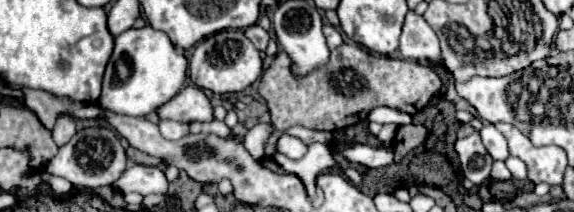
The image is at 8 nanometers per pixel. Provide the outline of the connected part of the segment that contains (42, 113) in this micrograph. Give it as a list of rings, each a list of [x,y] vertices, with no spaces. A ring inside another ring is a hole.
[[[20,88],[24,94],[24,104],[36,112],[36,116],[40,118],[40,122],[52,130],[58,114],[62,112],[70,112],[70,106],[86,106],[82,102],[70,100],[70,98],[62,98],[62,96],[54,96],[48,94],[44,90],[32,90],[32,88]]]

